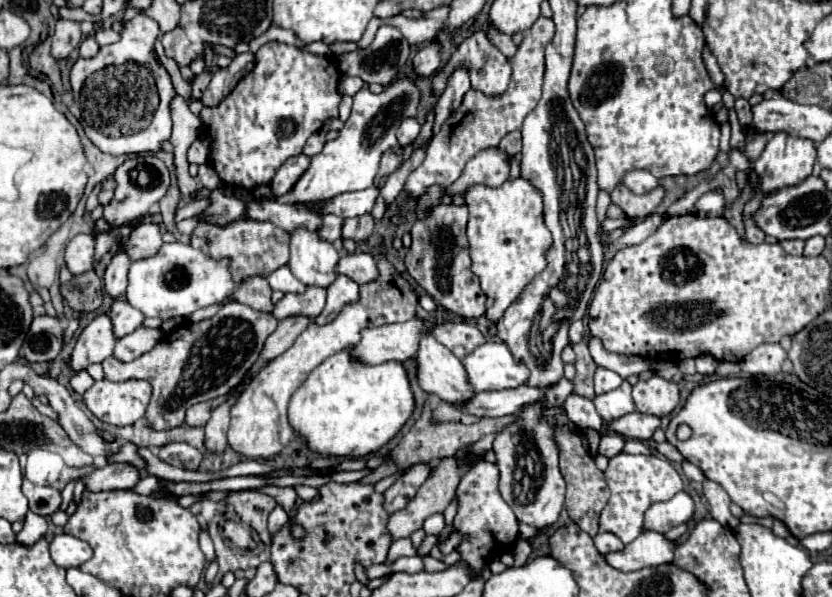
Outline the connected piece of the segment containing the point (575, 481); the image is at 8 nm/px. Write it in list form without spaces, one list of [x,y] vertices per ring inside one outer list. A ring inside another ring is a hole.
[[[554,425],[554,441],[560,451],[560,473],[566,481],[566,511],[570,519],[588,531],[592,537],[598,533],[600,511],[608,503],[608,485],[604,481],[604,473],[594,465],[594,459],[582,445],[582,435],[572,425]]]

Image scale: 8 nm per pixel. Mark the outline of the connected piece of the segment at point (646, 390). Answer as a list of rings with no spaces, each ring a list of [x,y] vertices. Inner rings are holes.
[[[654,375],[634,385],[632,397],[636,403],[636,411],[656,415],[656,417],[666,417],[680,403],[680,387],[672,379]]]

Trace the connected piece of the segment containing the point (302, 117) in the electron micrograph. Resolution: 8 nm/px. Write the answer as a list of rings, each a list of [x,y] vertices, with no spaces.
[[[270,41],[262,45],[256,53],[254,69],[238,81],[232,93],[214,109],[202,111],[202,121],[206,123],[210,135],[214,137],[214,149],[210,153],[210,165],[220,175],[222,183],[230,183],[234,187],[246,187],[248,191],[254,185],[270,183],[276,169],[292,155],[300,155],[306,139],[316,133],[322,123],[330,117],[338,117],[340,93],[338,79],[340,71],[330,57],[320,57],[298,47],[290,47],[280,41]]]

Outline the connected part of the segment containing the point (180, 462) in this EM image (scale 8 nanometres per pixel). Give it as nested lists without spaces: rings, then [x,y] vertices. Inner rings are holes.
[[[168,443],[158,449],[158,457],[170,465],[184,469],[198,469],[202,461],[202,453],[188,443]]]

